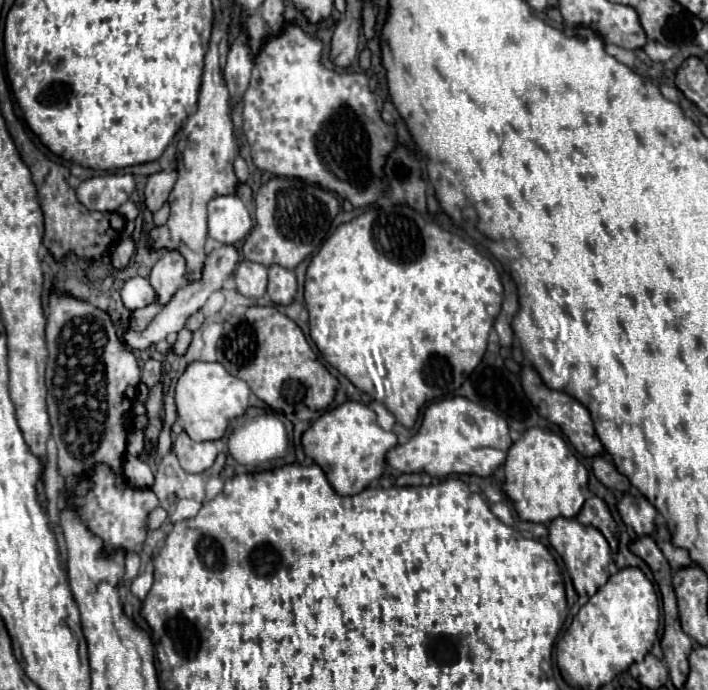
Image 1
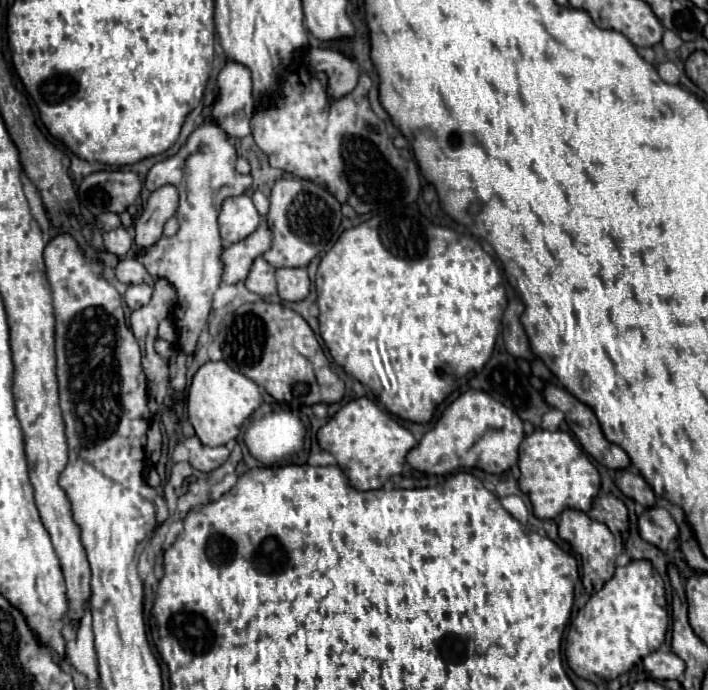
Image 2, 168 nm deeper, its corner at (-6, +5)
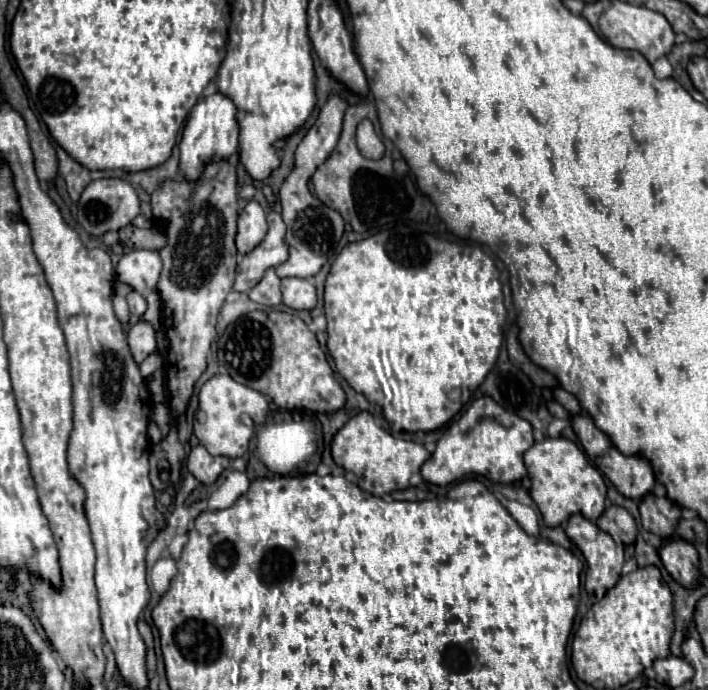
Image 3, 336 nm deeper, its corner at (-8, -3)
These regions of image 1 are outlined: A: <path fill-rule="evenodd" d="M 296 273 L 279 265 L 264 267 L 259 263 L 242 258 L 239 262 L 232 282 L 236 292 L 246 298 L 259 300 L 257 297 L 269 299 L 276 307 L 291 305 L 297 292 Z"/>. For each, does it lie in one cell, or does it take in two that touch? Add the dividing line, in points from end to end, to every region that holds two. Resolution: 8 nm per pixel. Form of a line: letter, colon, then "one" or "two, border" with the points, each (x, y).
A: two, border (268, 267), (267, 282), (266, 296)

